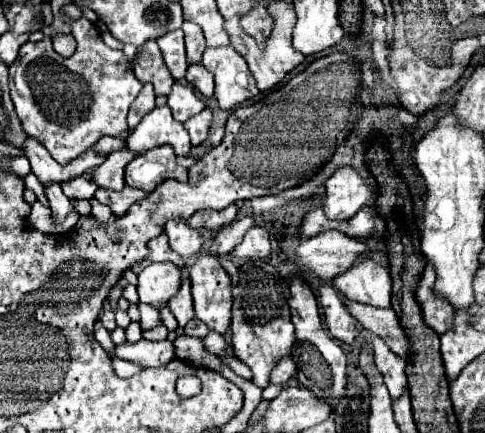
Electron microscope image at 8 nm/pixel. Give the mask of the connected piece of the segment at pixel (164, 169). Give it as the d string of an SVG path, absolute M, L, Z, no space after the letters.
M159 146L155 150L139 154L125 168L125 182L145 192L153 192L167 178L187 182L187 168L175 162L171 146Z

